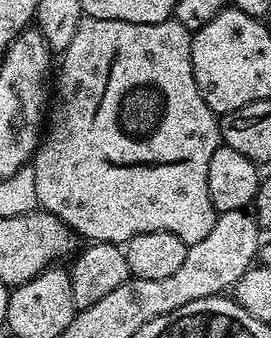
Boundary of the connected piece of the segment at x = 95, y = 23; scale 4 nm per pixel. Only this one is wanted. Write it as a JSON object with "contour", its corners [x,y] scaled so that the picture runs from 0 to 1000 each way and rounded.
{"contour":[[[314,47],[292,65],[292,89],[277,89],[277,112],[262,112],[262,136],[247,136],[247,148],[221,157],[225,204],[203,213],[203,272],[210,260],[210,287],[192,287],[188,317],[173,331],[173,388],[162,393],[159,411],[137,429],[137,447],[122,453],[114,494],[129,515],[129,574],[137,577],[140,607],[162,624],[185,627],[203,645],[218,645],[236,663],[251,663],[288,701],[317,698],[310,707],[328,716],[365,722],[428,722],[458,728],[472,710],[498,704],[513,692],[557,692],[561,686],[638,686],[690,728],[720,716],[749,716],[749,704],[764,704],[764,692],[779,692],[779,669],[793,669],[804,645],[804,627],[786,615],[779,598],[779,574],[764,574],[764,491],[779,491],[779,456],[793,456],[793,444],[819,435],[815,420],[815,370],[808,364],[804,334],[782,331],[764,314],[764,302],[749,302],[749,278],[734,278],[734,254],[712,228],[712,198],[705,195],[705,136],[697,133],[705,98],[675,77],[661,77],[661,65],[635,53],[601,65],[572,65],[568,71],[517,71],[513,65],[454,65],[450,59],[399,59],[395,53],[351,53],[347,47]]]}

